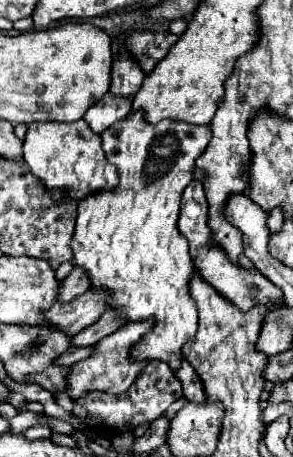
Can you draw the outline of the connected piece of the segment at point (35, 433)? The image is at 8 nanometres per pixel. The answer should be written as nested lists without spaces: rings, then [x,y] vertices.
[[[35,425],[35,427],[29,427],[23,435],[25,435],[27,439],[49,439],[51,433],[53,433],[53,431],[51,431],[47,425]]]

